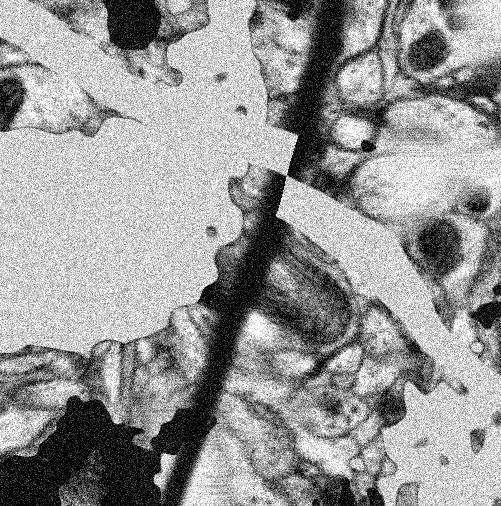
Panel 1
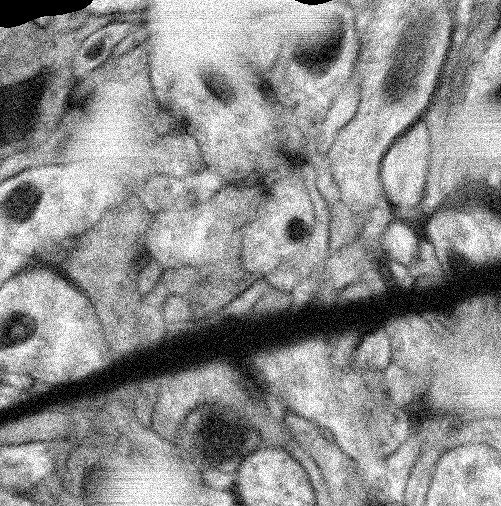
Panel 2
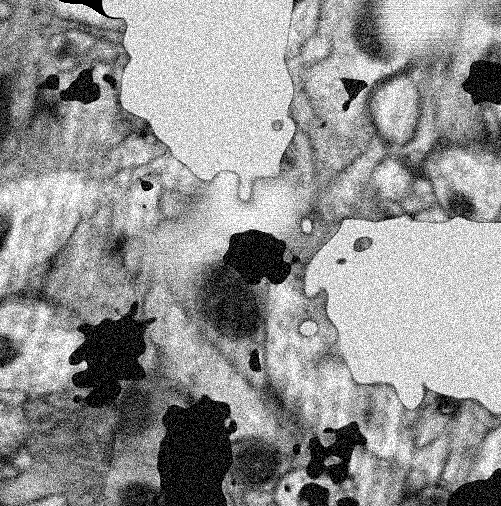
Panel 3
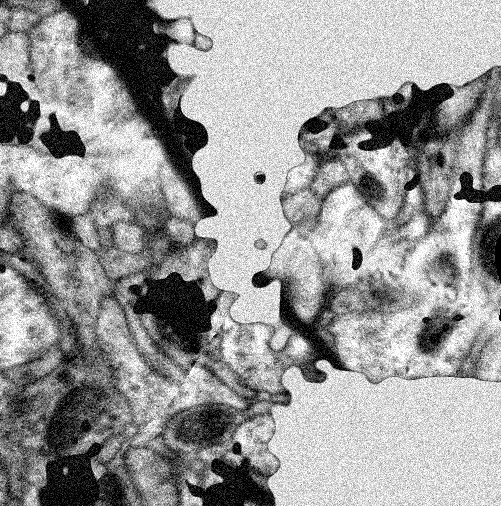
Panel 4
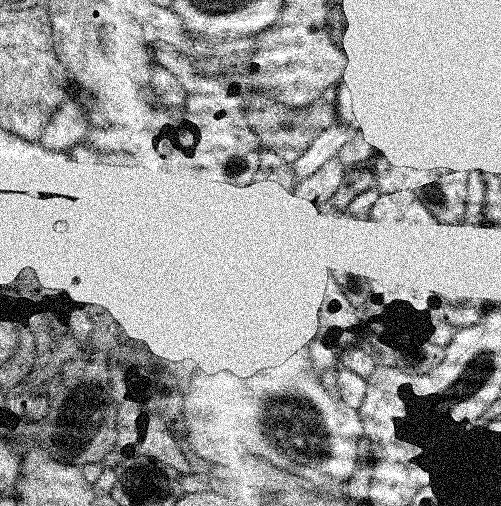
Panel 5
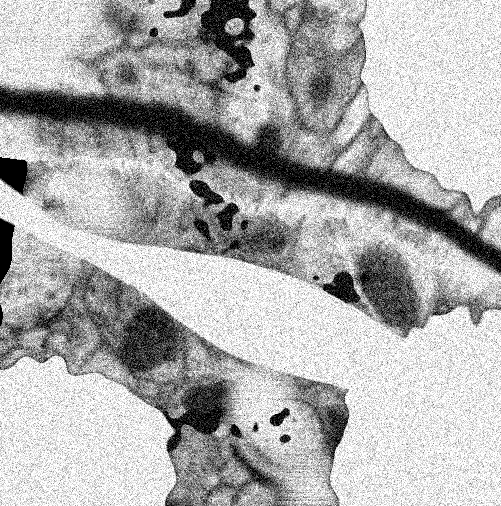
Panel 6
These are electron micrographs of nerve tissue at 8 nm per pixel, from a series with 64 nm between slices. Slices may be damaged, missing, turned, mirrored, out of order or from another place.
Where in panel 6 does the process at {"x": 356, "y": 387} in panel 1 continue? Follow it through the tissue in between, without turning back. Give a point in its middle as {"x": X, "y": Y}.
{"x": 352, "y": 245}

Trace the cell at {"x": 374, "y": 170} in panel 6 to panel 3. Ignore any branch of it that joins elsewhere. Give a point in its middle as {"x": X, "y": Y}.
{"x": 422, "y": 197}

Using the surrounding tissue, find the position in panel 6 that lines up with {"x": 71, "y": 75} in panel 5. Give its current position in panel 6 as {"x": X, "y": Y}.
{"x": 112, "y": 4}

